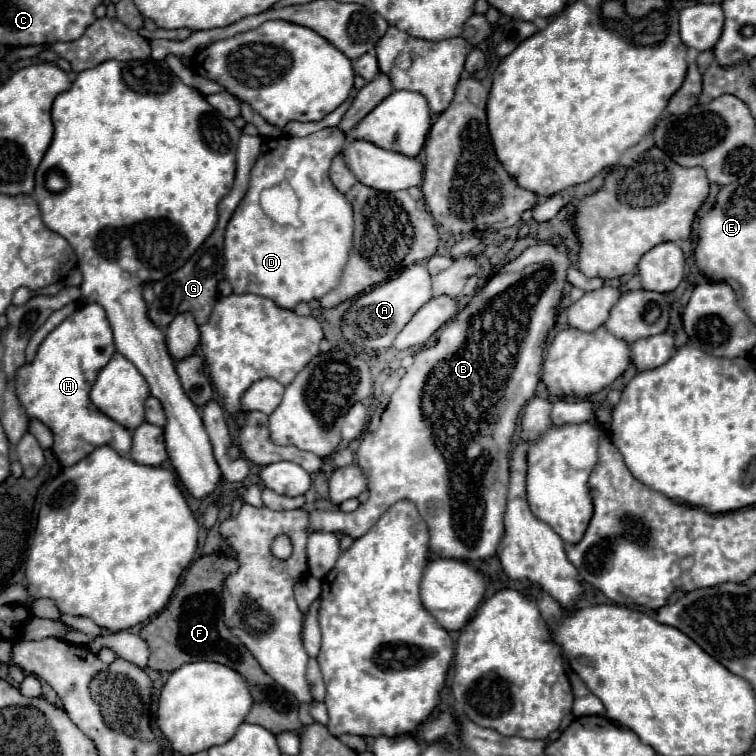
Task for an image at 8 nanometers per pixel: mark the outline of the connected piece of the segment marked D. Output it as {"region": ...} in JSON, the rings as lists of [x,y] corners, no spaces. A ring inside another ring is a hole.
{"region":[[[323,128],[319,132],[313,132],[303,138],[287,138],[287,156],[283,148],[271,150],[267,148],[255,162],[251,170],[251,182],[245,198],[235,208],[227,230],[225,230],[225,278],[229,280],[235,294],[257,294],[263,298],[269,298],[277,302],[277,306],[295,310],[299,302],[311,302],[325,296],[329,290],[337,288],[337,282],[341,278],[341,270],[345,268],[345,262],[349,258],[349,246],[353,242],[353,206],[349,206],[349,200],[345,194],[341,194],[333,182],[329,180],[329,166],[335,154],[339,154],[345,144],[347,136],[341,134],[337,128]],[[287,170],[293,170],[293,190],[299,198],[299,210],[301,210],[301,228],[291,226],[279,226],[275,224],[259,204],[259,194],[263,188],[271,188],[279,184],[279,180],[285,178]]]}

